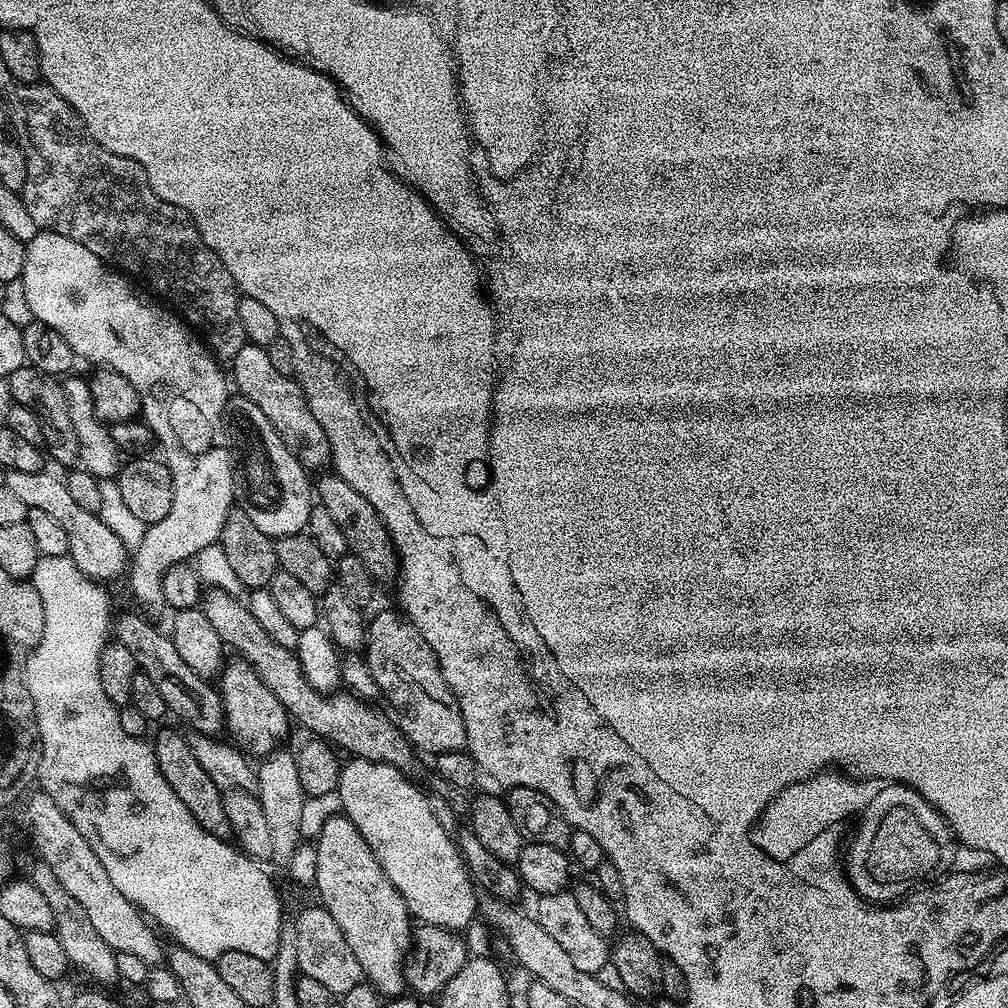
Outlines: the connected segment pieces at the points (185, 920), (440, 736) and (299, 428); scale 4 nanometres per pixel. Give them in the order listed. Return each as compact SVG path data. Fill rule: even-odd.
M62 556L41 558L34 566L30 583L34 586L34 590L38 590L38 598L42 598L42 606L44 607L44 629L40 635L40 641L29 652L28 659L23 663L24 681L28 687L30 698L34 702L36 724L40 727L40 742L43 745L40 750L40 770L38 773L38 782L42 790L50 798L56 800L57 806L61 808L66 818L77 827L78 833L88 840L90 846L96 851L98 858L101 860L102 866L106 868L110 881L114 882L114 886L129 899L130 903L135 904L145 917L151 918L156 924L157 922L160 923L176 939L173 941L179 947L198 954L203 960L215 961L216 957L221 956L226 950L246 950L246 954L254 954L254 958L262 958L269 962L273 961L279 948L282 921L280 921L278 896L275 888L272 886L271 878L260 869L263 867L257 861L245 856L243 852L237 850L231 843L225 842L214 834L203 831L197 824L192 823L190 810L186 810L182 806L182 802L176 800L176 795L169 792L166 778L161 777L162 770L158 770L158 762L154 759L151 751L146 750L145 745L143 748L140 745L143 743L138 742L137 737L126 734L126 730L122 730L122 726L118 722L117 705L111 704L106 698L106 690L102 690L102 682L98 678L98 662L100 661L104 645L110 636L110 618L108 620L106 616L103 594L100 592L88 592L88 587L90 587L88 577L80 573L78 566L74 566L72 559ZM131 764L132 773L128 776L129 784L116 784L113 788L95 788L92 785L98 783L99 780L112 780L115 776L122 775Z
M399 611L396 612L380 612L366 624L366 661L369 672L379 688L379 695L383 698L385 696L389 706L396 711L395 723L413 749L420 751L421 748L424 752L432 752L431 754L461 751L468 742L466 726L462 722L462 710L442 674L438 658L434 650L430 650L430 642L422 638L422 634L412 625L411 620Z
M246 342L242 350L238 350L238 354L230 362L230 368L232 368L233 376L231 379L234 384L236 379L236 384L240 387L237 388L239 395L254 402L254 406L258 406L262 414L266 414L270 426L274 426L282 442L286 442L290 454L298 458L298 462L305 470L324 468L327 464L329 467L333 463L334 450L330 446L330 438L326 430L322 430L318 418L314 418L304 397L304 391L300 389L299 383L292 376L274 370L267 348L259 348L257 344Z

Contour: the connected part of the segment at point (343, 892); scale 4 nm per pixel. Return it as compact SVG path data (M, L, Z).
M332 816L315 838L314 847L317 852L314 890L320 895L319 903L338 922L338 930L342 930L342 938L346 938L346 946L350 946L354 958L358 958L367 983L384 998L405 995L404 962L410 951L414 920L402 894L386 878L370 846L358 834L358 826L348 816Z

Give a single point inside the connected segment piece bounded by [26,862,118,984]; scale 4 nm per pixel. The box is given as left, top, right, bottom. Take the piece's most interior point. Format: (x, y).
(85, 950)

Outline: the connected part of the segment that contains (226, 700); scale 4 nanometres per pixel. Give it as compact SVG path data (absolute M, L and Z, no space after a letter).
M243 658L229 659L225 663L222 671L219 673L218 693L220 701L224 706L224 727L227 735L232 735L231 743L235 745L240 752L247 754L249 757L263 758L268 753L279 749L284 744L283 740L288 736L288 724L290 725L290 717L287 709L284 708L282 702L275 697L270 688L262 682L262 678L255 672L252 665Z

